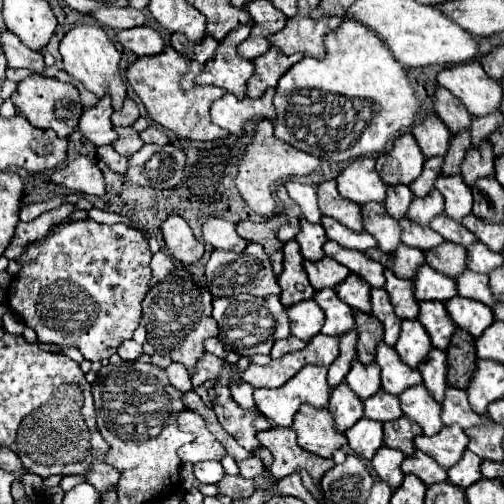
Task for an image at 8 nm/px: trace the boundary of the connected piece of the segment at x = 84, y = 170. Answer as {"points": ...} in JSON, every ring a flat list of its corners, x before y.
{"points":[[78,156,74,162,70,162,68,166,56,170,52,174,52,182,76,190,76,192,84,192,90,196,102,196,104,194,104,178,100,168,86,156]]}

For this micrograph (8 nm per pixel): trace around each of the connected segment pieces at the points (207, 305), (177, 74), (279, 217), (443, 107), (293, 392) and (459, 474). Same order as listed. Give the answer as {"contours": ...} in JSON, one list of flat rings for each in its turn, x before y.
{"contours":[[[178,266,162,282,150,288,142,300,142,324,146,324,150,340,160,340,150,342,154,352,186,366,190,376,196,372,196,362,206,354,204,340,218,336,218,324,212,318,212,294,206,286,198,284,184,266]],[[166,46,164,52,138,58,132,62,126,70,128,84,134,88,138,98,142,100,146,112,150,118,172,130,180,138,188,140,216,140,216,138,226,138,228,132,222,130,220,126,212,124,210,120,210,104,218,100,220,96,226,94,226,90,218,86,198,86,194,82,194,70,192,70,192,60,186,60,182,54,178,54,172,46]],[[274,214,266,218,264,222,238,222,236,224,236,232,246,242,258,242,264,246,276,276,280,276,282,272,282,242,278,240,276,232,284,222,286,222,284,214]],[[440,86,434,90,434,110,452,134,470,128,470,114,466,112,466,106,462,106,456,96]],[[304,366,292,380,288,380,284,386,280,388,256,388,254,390,254,400,258,410,270,418,272,422,276,422,278,426,290,426,290,422,294,420,294,414,300,410,300,406,304,402,316,406,316,408,326,408,328,398,330,398,330,386,326,384,326,368,324,366]],[[466,450,464,456,448,470,448,480,452,484,460,486,462,490,466,490,470,484,474,484,474,482,478,482,482,478,480,464,482,464,482,460,474,452]]]}

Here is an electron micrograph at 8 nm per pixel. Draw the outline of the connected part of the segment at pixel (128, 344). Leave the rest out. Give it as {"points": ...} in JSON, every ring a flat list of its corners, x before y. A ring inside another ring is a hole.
{"points":[[126,340,120,348,118,348,118,356,122,360,136,360,138,356,142,356,142,346,136,344,134,340]]}

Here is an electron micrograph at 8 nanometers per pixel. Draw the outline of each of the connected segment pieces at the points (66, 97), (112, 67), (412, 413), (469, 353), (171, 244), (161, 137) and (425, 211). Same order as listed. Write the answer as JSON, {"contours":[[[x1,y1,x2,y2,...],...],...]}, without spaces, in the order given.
{"contours":[[[34,74,24,78,22,82,18,82,16,92,10,96,10,100,14,102,14,106,18,108,18,112,36,128,52,128,58,136,70,136,78,124,78,118,82,114,82,104,80,104,80,96,78,90,68,84,68,82,60,82,56,78,46,78,42,74]],[[92,24,92,26,72,28,60,42,60,54,62,54,64,70,72,74,76,80,80,80,86,90,90,90,98,98,102,98,104,94,110,94,112,108,114,110,122,108,122,102,126,98,126,86,118,68,122,54,116,50,114,42,108,38,108,34,100,26]],[[422,384,412,386,400,394,400,404,404,416,410,416,410,420,418,422,422,426,422,432,432,436,442,430,442,418,440,418,440,404,426,392]],[[458,328,452,336,450,346,446,348,446,364,448,364,448,384,466,390,472,374,476,370,476,352,474,352,474,336,466,330]],[[168,216,162,226,160,232,164,236,164,244,166,244,166,252,182,262,182,264,196,264,202,254,204,254,204,244,198,242,190,230,190,226,186,224,184,218,180,216]],[[148,126,144,132,140,132,140,138,142,138,144,142,152,142,152,144,158,144,158,146,166,146,166,144,170,142,168,136,166,136,162,130,154,128,154,126]],[[432,190,430,194,412,200,406,216,408,216,410,220,418,222,418,224,428,224,434,216,438,216,438,214,442,214,442,212,444,212,442,194,440,194,438,190]]]}

